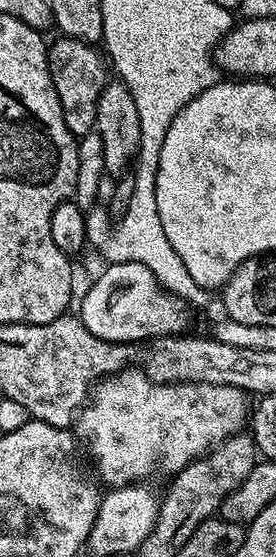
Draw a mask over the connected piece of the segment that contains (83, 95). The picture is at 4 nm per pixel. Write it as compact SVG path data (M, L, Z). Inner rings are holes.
M58 36L55 39L55 42L49 43L46 51L52 84L60 96L64 124L74 133L75 139L84 138L87 134L95 133L98 121L96 104L100 100L100 92L106 87L108 81L108 75L106 75L108 66L103 55L99 51L99 55L94 51L97 49L93 45L65 36Z

